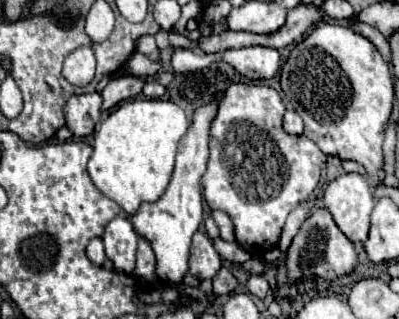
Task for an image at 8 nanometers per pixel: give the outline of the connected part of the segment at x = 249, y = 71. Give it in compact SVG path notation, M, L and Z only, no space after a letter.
M241 47L223 53L223 59L247 79L271 79L279 71L281 57L269 47Z

